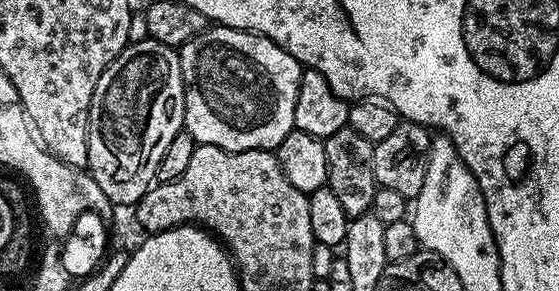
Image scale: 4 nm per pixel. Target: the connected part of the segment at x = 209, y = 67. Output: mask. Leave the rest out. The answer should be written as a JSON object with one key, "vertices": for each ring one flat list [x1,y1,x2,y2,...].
{"vertices":[[217,24,177,47,177,51,180,56,180,72,184,76,184,129,194,137,195,143,224,148,228,152,277,151,284,136,288,136,294,129,296,96,304,69,302,63,296,61,283,46,277,46,263,34]]}

